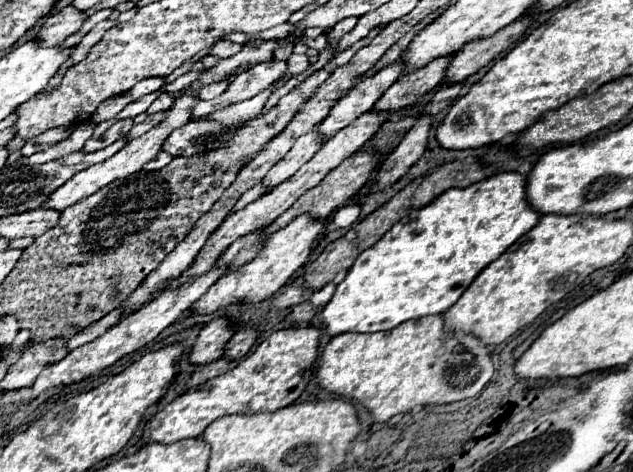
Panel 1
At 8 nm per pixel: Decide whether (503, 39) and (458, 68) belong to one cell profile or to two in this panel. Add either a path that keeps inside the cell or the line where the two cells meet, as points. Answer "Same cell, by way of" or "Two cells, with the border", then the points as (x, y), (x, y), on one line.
Same cell, by way of (481, 60), (460, 71)

